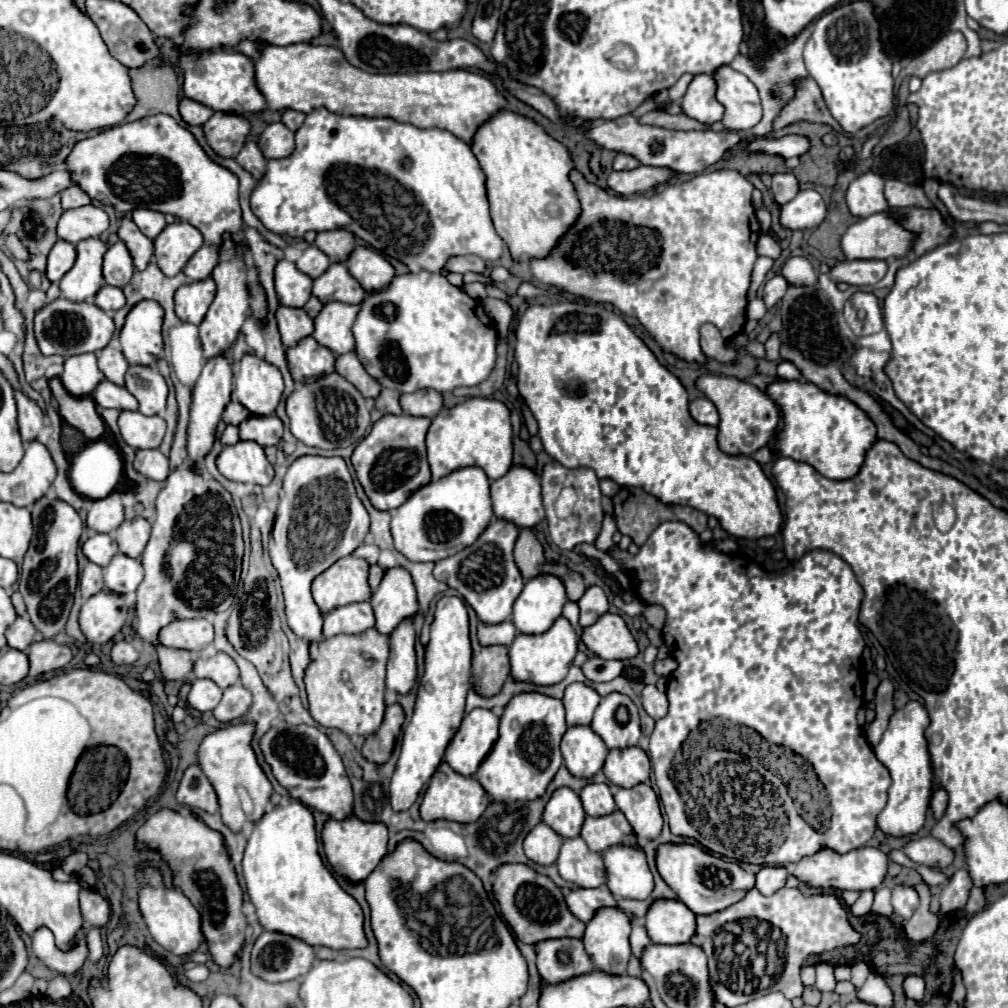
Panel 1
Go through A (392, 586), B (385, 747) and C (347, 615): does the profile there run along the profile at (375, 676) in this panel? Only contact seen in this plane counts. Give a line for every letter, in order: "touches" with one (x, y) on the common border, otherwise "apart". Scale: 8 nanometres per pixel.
A: touches (380, 631)
B: touches (380, 725)
C: touches (349, 633)

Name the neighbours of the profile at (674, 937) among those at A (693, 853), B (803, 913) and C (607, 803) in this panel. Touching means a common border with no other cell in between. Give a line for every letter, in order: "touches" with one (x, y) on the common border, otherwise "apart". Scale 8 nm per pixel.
A: touches (687, 906)
B: touches (694, 929)
C: apart

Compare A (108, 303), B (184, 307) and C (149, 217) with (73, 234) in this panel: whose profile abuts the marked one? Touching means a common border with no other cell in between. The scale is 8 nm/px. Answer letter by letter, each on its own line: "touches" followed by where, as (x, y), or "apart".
A: apart
B: apart
C: apart

